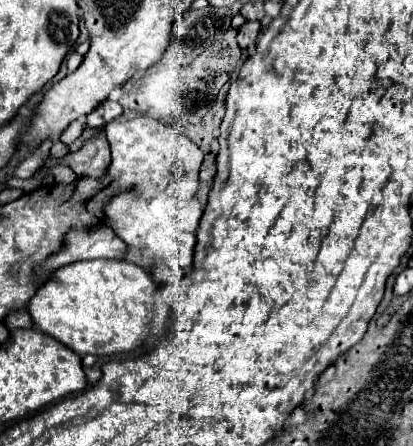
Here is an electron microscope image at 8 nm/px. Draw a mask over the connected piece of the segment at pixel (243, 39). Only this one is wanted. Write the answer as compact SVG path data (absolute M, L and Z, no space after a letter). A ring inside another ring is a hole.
M245 22L241 28L239 28L239 34L237 34L237 42L239 46L245 50L249 48L249 44L253 44L257 40L261 32L261 24L259 22Z

